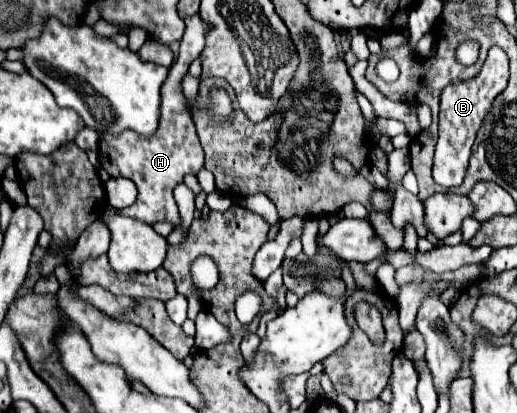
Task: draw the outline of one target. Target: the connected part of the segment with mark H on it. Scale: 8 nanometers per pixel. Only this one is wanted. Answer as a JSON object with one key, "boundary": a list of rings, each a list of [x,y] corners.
{"boundary":[[[200,16],[186,18],[186,32],[180,42],[180,54],[176,62],[170,66],[170,74],[166,82],[162,84],[162,104],[160,104],[160,122],[156,132],[146,138],[136,134],[134,130],[124,130],[118,136],[102,134],[98,142],[98,160],[102,168],[108,174],[130,178],[138,186],[138,198],[132,206],[120,210],[120,214],[138,218],[142,222],[154,224],[154,222],[170,222],[172,230],[182,228],[182,220],[178,214],[178,206],[174,202],[172,190],[176,184],[182,182],[186,174],[198,174],[198,170],[204,166],[204,150],[198,142],[196,128],[192,122],[192,114],[186,106],[186,98],[182,94],[182,78],[188,72],[188,66],[192,60],[196,60],[204,48],[206,38],[206,24]]]}

